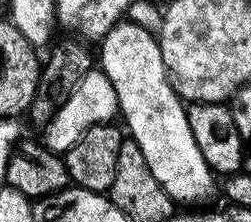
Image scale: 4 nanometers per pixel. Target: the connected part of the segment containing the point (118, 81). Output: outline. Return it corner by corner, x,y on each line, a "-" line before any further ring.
120,20
115,27
112,28
100,41
99,47
101,47
101,63
99,63
100,69
104,76
108,78
110,84
113,86
116,92
116,98
119,106
118,113
125,118
125,122
131,132
130,139
139,146
141,153
143,154
144,161
147,162
148,169
151,170
151,174
154,174
155,180
163,186
164,192
168,194
176,203
191,202
193,206
205,206
205,204
211,201
217,194
219,194
219,184
216,184
216,175
213,169
207,166
206,159
203,158
202,151
199,150
199,146
195,143
195,136
191,133
191,126
189,120
189,113
186,103
181,99
178,93
174,90
171,77
166,70
166,64
163,62
162,50
160,41
156,38
156,35
147,29
139,26
135,22
128,20

